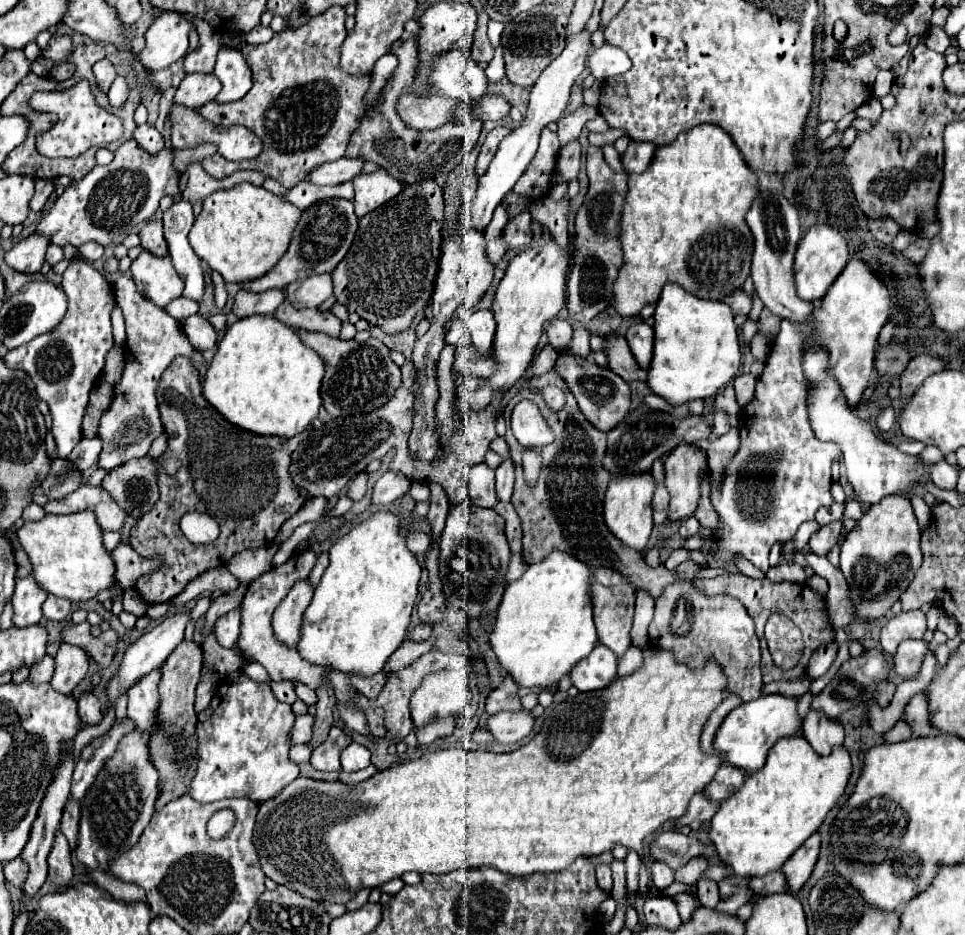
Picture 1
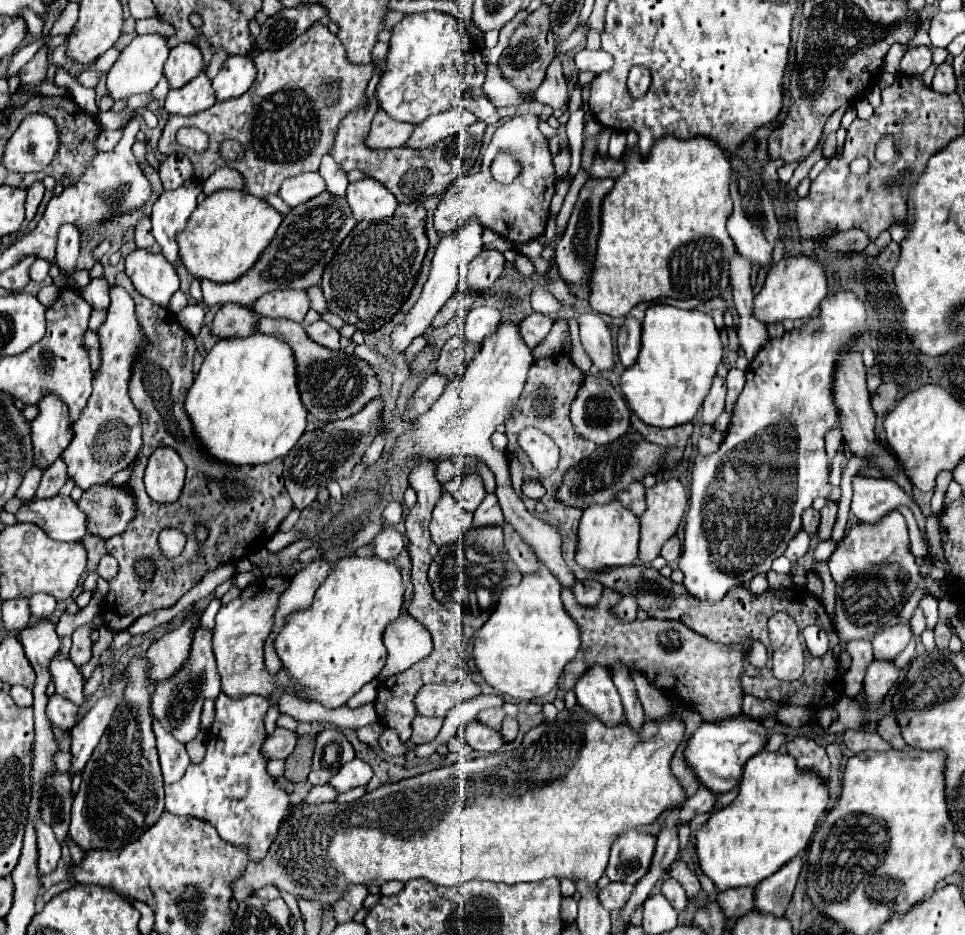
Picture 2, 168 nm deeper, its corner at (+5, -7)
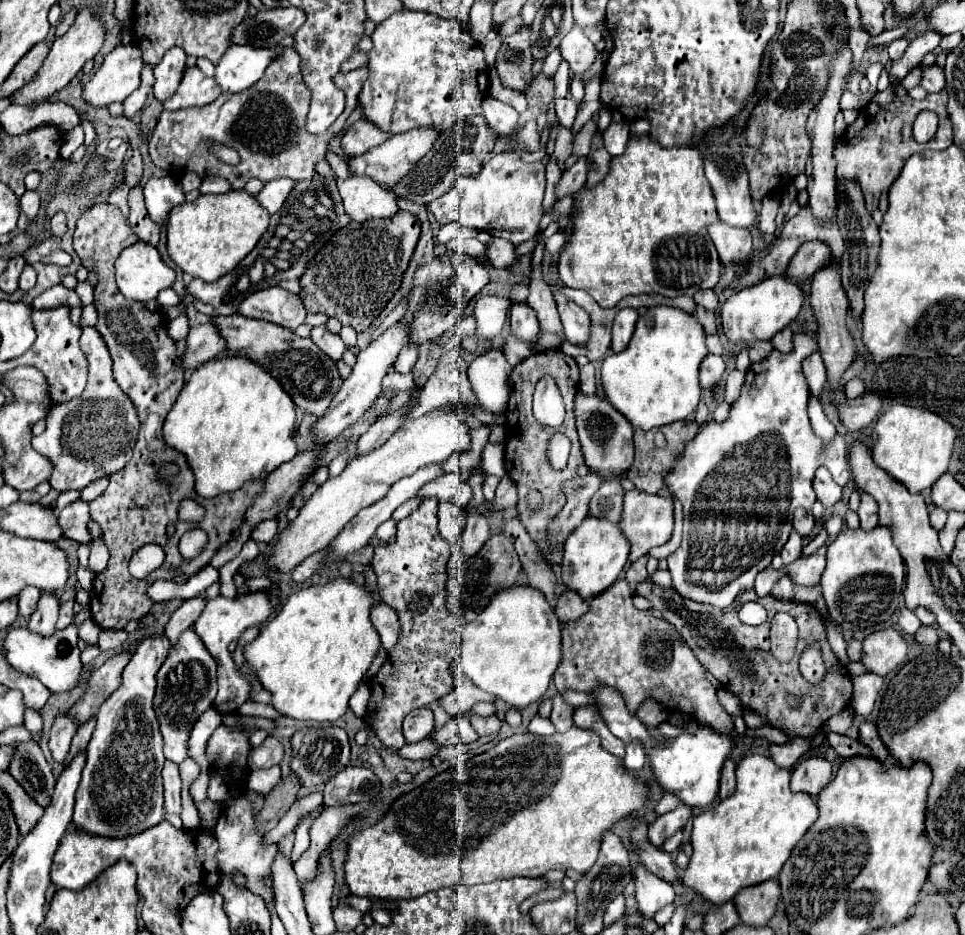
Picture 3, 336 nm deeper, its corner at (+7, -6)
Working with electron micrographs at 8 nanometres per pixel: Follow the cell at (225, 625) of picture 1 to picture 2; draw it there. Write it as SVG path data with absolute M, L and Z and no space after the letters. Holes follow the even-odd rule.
M209 605L201 619L199 619L199 629L195 631L193 639L193 653L189 657L189 665L181 669L177 679L165 681L165 685L157 685L153 691L153 703L151 709L155 717L161 721L161 725L173 733L173 737L181 743L189 743L197 737L201 731L201 705L205 699L215 699L221 693L221 677L215 667L215 653L213 653L213 625L215 625L215 615L221 609L221 605Z

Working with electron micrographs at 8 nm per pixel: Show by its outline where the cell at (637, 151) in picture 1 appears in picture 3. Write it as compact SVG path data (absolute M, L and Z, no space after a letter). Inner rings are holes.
M579 158L571 168L567 168L561 174L559 182L555 184L555 198L561 200L565 196L577 194L585 186L585 178L587 178L587 160Z

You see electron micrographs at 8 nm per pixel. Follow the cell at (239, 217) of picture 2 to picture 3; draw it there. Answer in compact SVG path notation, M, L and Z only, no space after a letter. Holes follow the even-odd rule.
M245 190L227 194L201 194L195 202L179 204L167 220L167 252L169 258L189 276L215 282L231 272L259 242L267 230L269 214L255 204Z

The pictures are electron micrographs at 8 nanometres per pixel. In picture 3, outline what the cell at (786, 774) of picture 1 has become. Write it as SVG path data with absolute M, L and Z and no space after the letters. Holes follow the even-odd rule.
M745 756L737 766L737 784L729 798L715 804L715 808L709 808L695 816L693 820L693 834L691 834L691 846L693 854L689 860L689 866L683 870L681 884L695 890L701 898L705 898L711 904L725 904L733 900L733 896L747 888L761 884L765 880L775 878L783 864L787 862L787 856L791 856L791 848L803 838L803 834L809 830L809 826L817 820L817 806L815 800L803 792L795 794L789 790L789 772L775 766L775 762L769 756Z

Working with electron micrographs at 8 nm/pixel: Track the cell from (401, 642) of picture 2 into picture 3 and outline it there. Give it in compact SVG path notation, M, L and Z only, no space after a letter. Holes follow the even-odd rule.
M375 604L371 610L371 624L389 652L395 646L395 640L399 640L399 620L395 620L395 610L387 608L387 604Z

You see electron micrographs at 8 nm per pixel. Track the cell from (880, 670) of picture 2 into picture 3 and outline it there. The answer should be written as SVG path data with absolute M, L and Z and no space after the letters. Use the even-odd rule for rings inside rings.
M861 674L851 676L853 682L853 696L851 696L851 708L859 716L869 716L873 710L873 704L877 700L877 692L883 686L883 678L877 674Z

